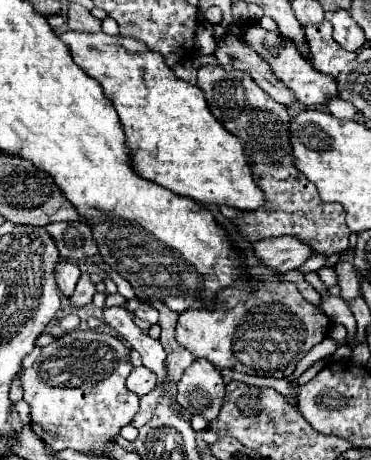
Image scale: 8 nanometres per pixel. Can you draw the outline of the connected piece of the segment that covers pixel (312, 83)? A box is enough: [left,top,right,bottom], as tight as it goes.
[244,25,338,107]

